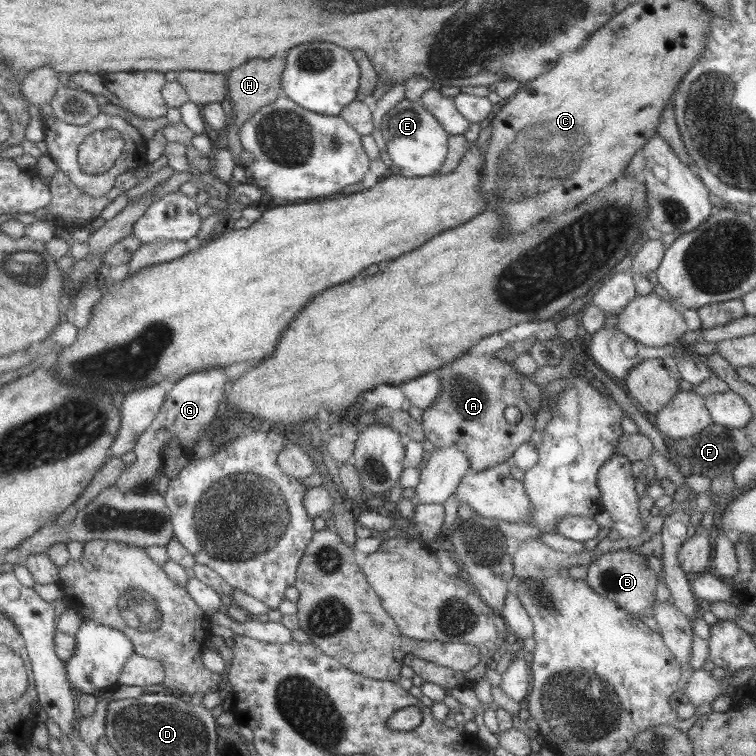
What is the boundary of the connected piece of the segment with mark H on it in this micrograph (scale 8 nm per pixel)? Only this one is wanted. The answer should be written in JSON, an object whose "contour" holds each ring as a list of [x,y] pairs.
{"contour":[[[269,58],[269,60],[253,60],[239,65],[237,68],[229,71],[226,75],[226,87],[228,90],[228,100],[231,102],[233,115],[228,125],[229,133],[227,133],[227,147],[233,155],[233,160],[237,166],[244,167],[239,154],[243,149],[237,137],[236,128],[241,126],[243,122],[247,122],[254,112],[259,108],[273,102],[282,94],[281,75],[284,69],[284,58]]]}

